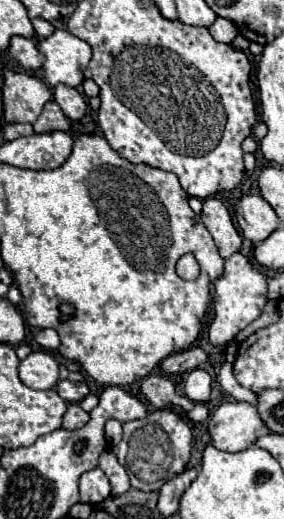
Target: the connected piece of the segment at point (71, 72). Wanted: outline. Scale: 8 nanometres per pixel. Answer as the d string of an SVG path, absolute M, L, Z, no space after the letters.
M56 28L56 32L40 42L40 52L46 56L44 60L44 80L50 86L66 84L80 86L84 80L84 70L90 62L92 50L88 44L68 30Z

